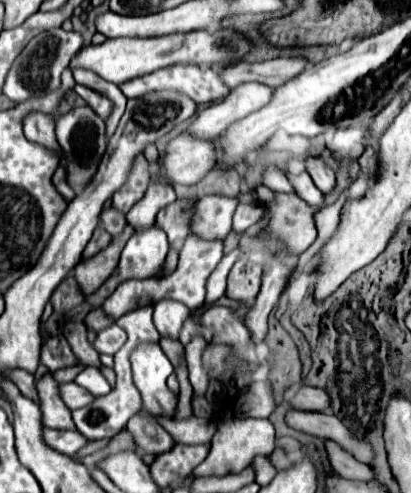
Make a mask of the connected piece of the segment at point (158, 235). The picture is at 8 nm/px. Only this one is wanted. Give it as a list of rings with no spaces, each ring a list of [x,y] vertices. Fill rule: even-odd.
[[[150,228],[142,234],[132,234],[132,238],[122,250],[116,276],[108,278],[106,284],[94,296],[88,298],[88,302],[92,304],[104,302],[116,290],[116,286],[126,280],[164,278],[166,254],[168,254],[168,240],[162,230]]]

